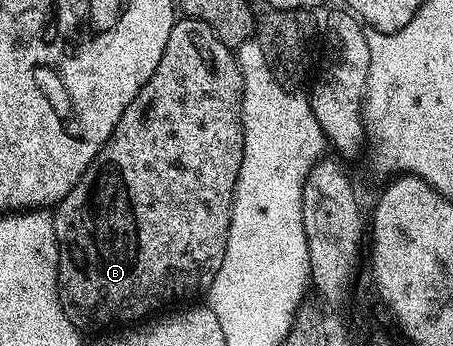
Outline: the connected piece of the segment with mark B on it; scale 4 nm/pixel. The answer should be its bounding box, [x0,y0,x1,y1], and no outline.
[54,17,244,329]

